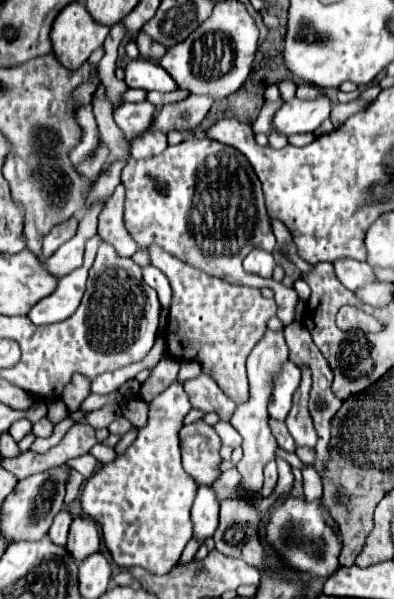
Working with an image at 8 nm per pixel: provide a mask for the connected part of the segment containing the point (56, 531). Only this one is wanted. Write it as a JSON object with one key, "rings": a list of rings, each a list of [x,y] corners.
{"rings":[[[63,509],[63,511],[55,517],[55,521],[53,521],[51,529],[49,529],[49,539],[51,539],[55,545],[65,547],[65,545],[67,545],[69,525],[71,525],[71,517],[69,517],[69,513]]]}

